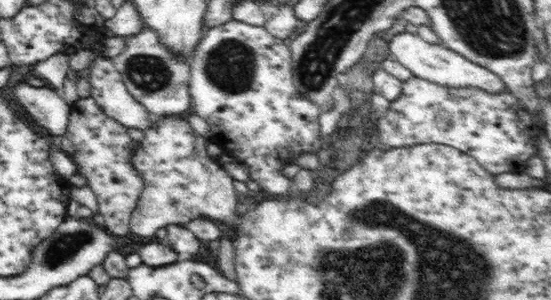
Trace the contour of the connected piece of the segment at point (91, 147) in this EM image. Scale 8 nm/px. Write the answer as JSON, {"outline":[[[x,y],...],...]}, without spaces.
{"outline":[[[89,97],[84,99],[80,98],[71,105],[65,136],[72,142],[74,148],[76,148],[76,152],[70,156],[77,165],[76,172],[80,173],[86,179],[87,186],[90,186],[90,190],[96,196],[99,213],[104,218],[105,230],[115,234],[115,236],[130,234],[131,228],[129,224],[132,212],[135,211],[136,204],[138,204],[140,192],[144,188],[144,177],[136,171],[136,168],[134,168],[130,160],[136,148],[136,142],[128,135],[128,129],[111,116],[108,116],[98,106],[98,103]]]}

